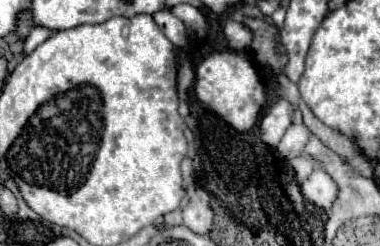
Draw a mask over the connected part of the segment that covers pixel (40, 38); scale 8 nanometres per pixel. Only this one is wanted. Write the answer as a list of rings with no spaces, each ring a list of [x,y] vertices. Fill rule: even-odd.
[[[36,26],[36,28],[32,28],[32,32],[28,34],[28,38],[26,38],[26,42],[24,42],[24,56],[28,56],[28,54],[32,54],[34,52],[34,48],[38,46],[38,44],[42,44],[48,36],[52,34],[52,30],[48,30],[48,28],[42,28],[42,26]]]

